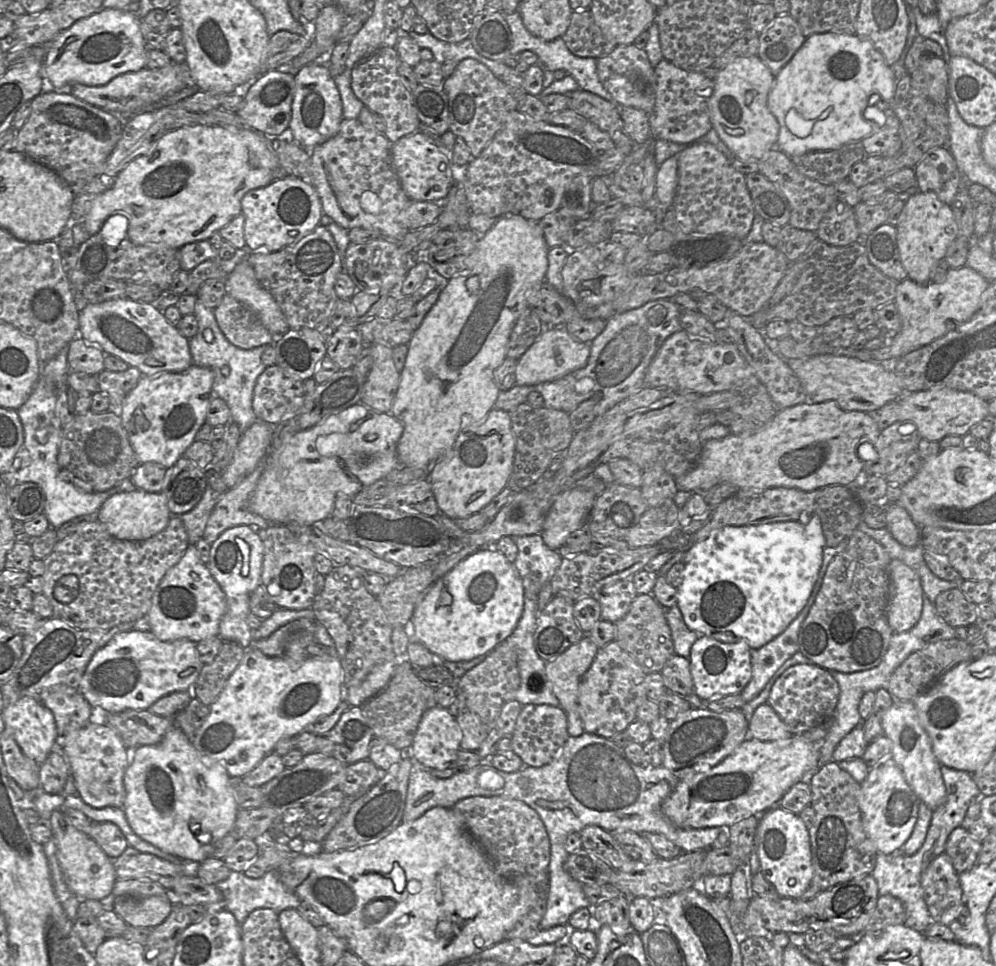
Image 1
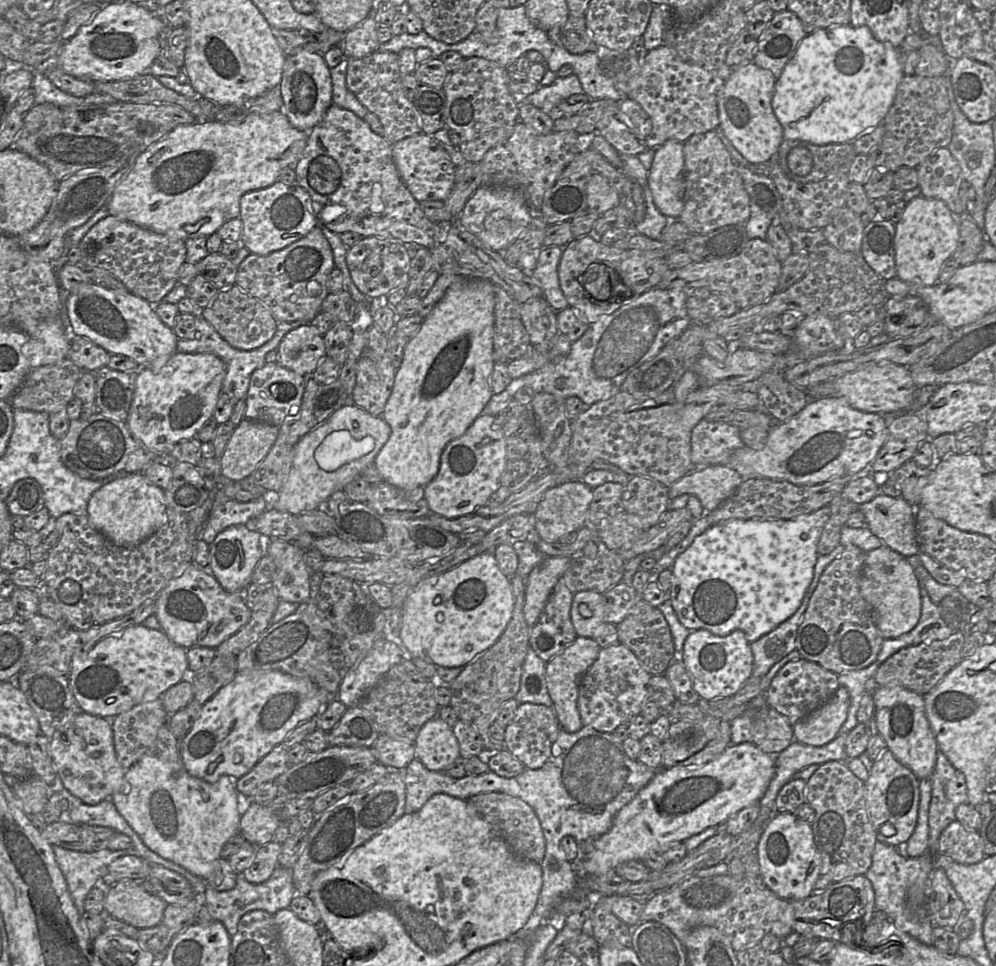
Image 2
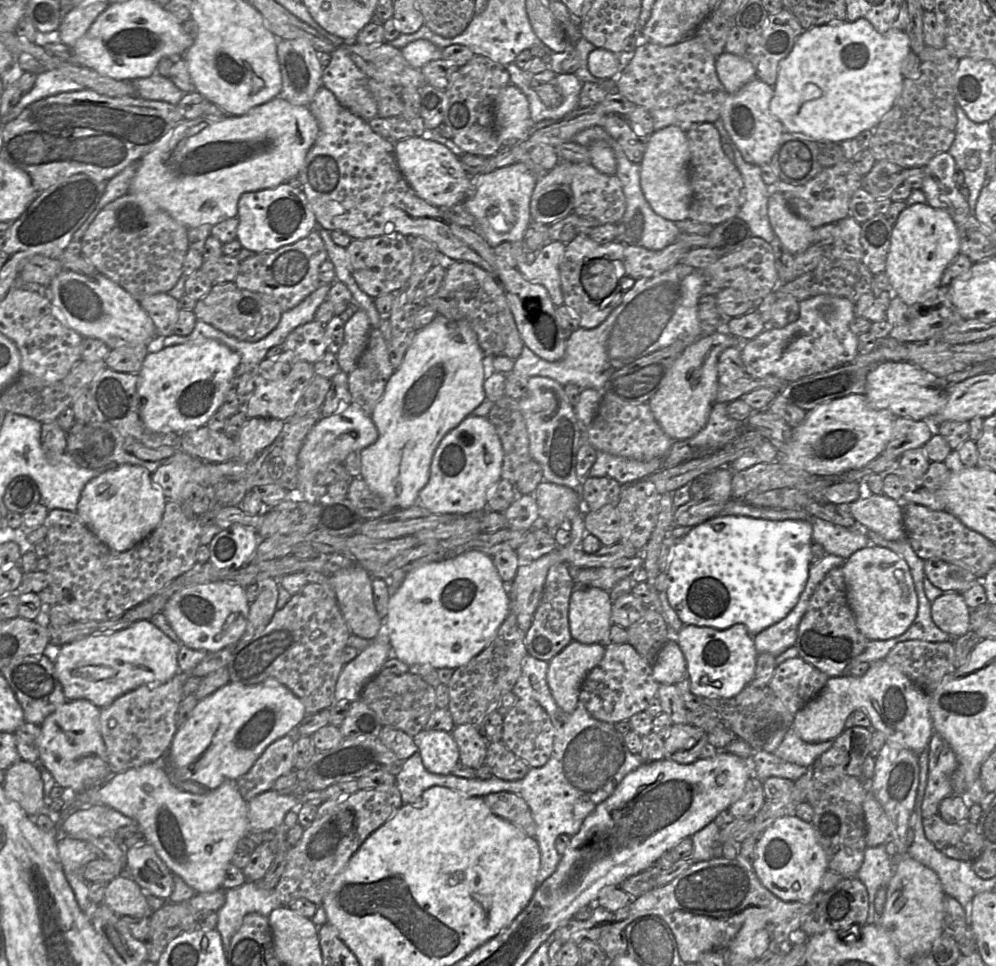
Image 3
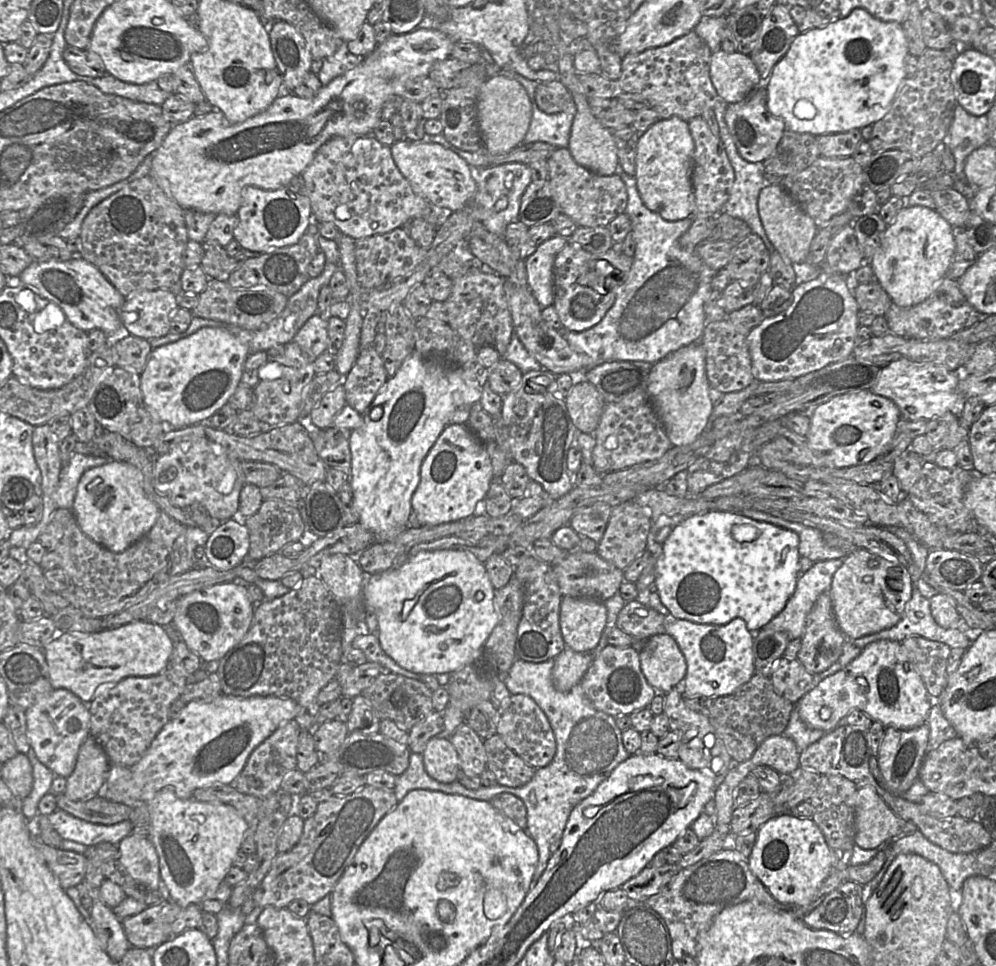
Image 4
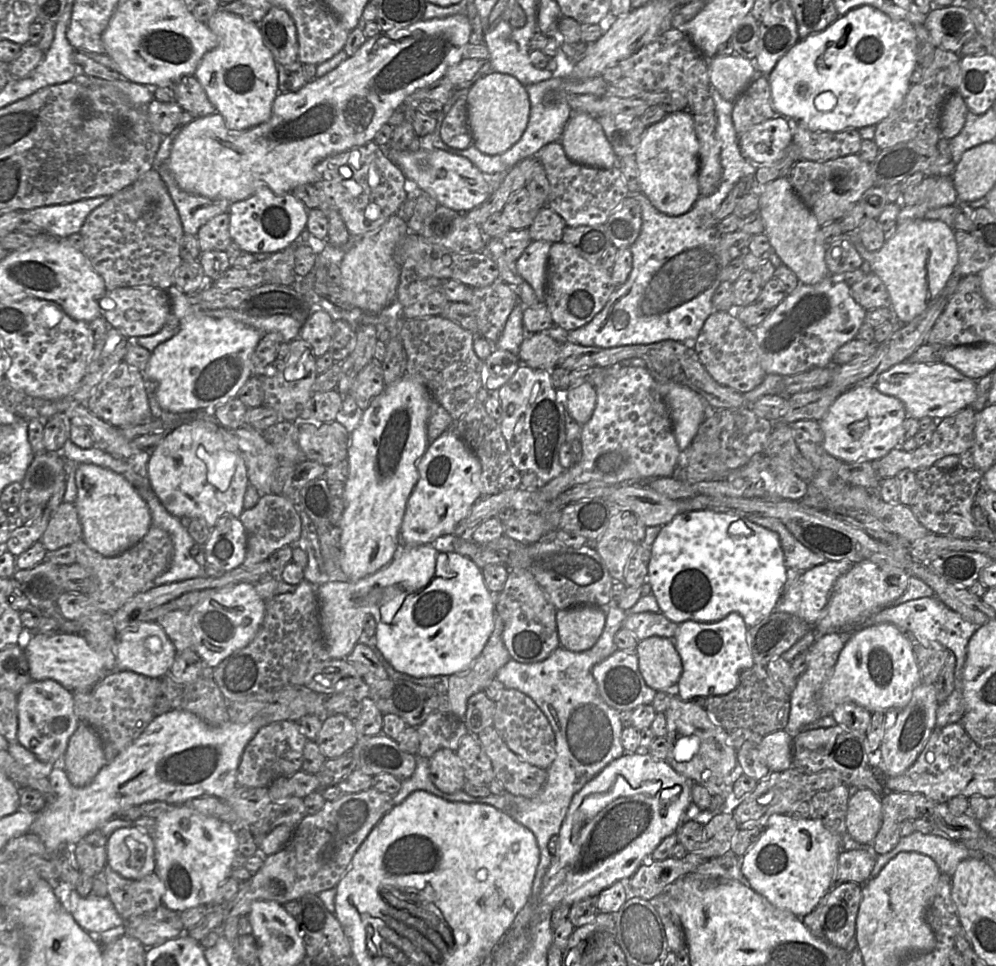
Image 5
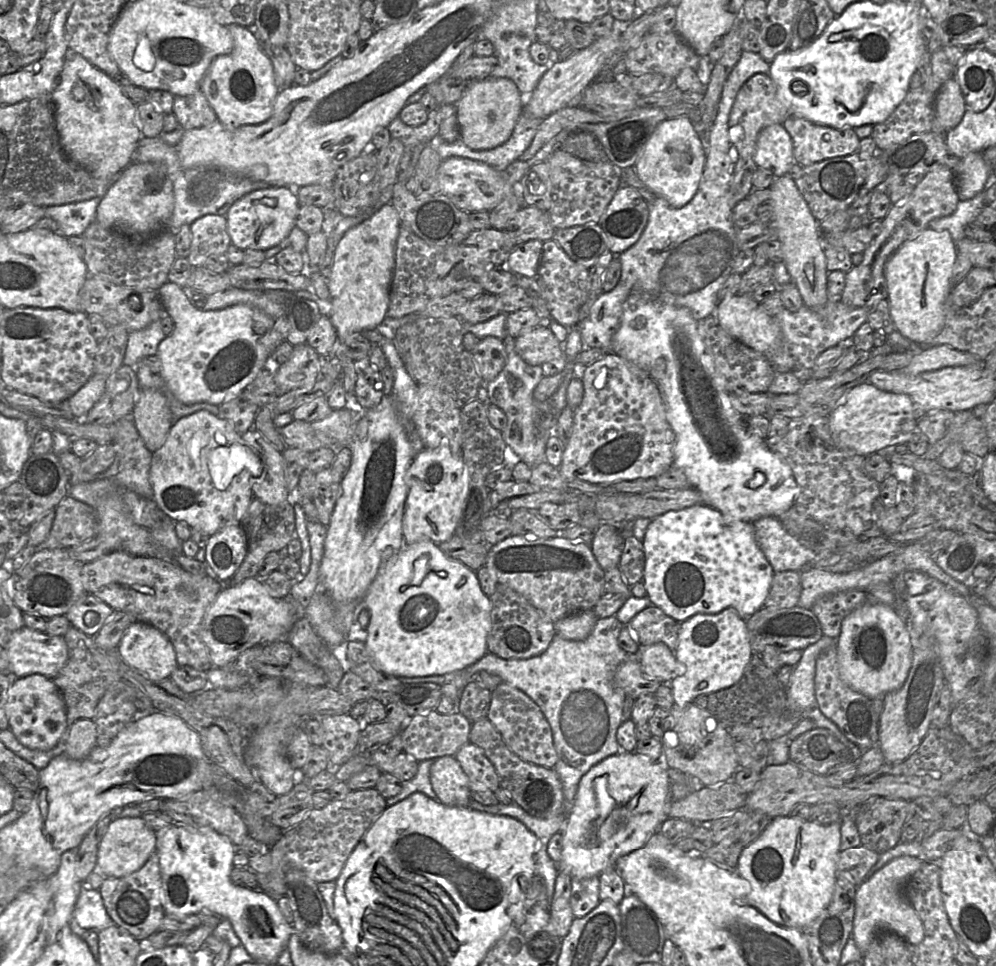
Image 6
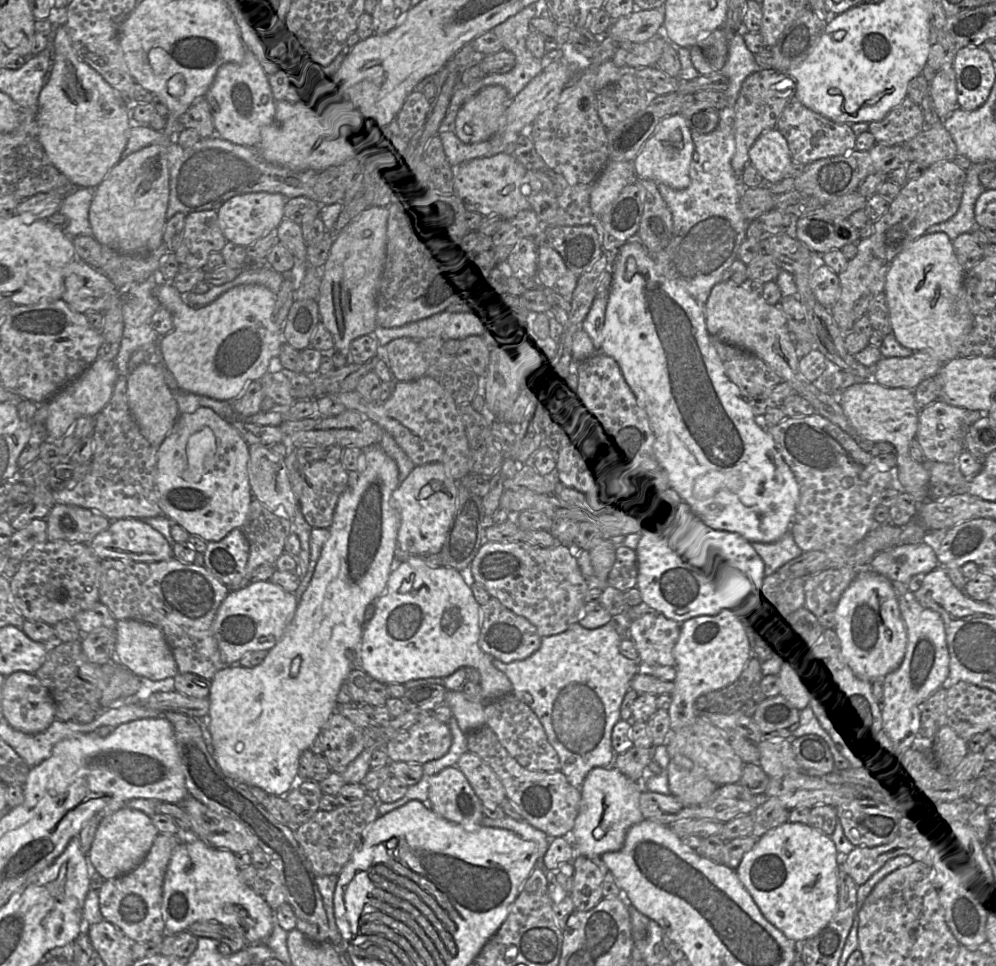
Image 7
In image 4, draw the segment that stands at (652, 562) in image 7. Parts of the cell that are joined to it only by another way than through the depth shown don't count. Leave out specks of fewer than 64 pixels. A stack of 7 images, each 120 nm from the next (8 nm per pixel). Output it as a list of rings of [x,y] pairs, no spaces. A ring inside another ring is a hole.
[[[707,511],[693,514],[685,518],[676,525],[669,537],[662,544],[662,553],[657,559],[655,569],[655,585],[661,602],[676,619],[690,620],[699,624],[725,625],[734,618],[745,620],[747,628],[755,633],[764,628],[775,616],[777,616],[786,606],[790,597],[794,594],[799,572],[799,536],[794,531],[757,520],[753,520],[738,512],[729,511]]]

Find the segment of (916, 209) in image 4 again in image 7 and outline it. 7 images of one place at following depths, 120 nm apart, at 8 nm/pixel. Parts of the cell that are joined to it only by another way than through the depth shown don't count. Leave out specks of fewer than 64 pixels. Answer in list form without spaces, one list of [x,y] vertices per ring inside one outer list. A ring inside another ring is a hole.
[[[944,232],[925,233],[892,261],[886,274],[884,294],[897,341],[914,352],[926,351],[941,363],[959,356],[959,347],[972,327],[964,277],[952,240]]]

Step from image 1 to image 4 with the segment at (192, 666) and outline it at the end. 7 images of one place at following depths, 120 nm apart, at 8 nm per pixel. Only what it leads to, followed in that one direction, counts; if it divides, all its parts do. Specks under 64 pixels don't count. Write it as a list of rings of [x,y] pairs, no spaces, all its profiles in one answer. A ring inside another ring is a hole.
[[[138,620],[99,632],[64,632],[51,639],[43,652],[53,688],[69,690],[84,703],[89,703],[97,689],[111,686],[126,677],[158,675],[170,666],[174,646],[174,640],[163,626]]]

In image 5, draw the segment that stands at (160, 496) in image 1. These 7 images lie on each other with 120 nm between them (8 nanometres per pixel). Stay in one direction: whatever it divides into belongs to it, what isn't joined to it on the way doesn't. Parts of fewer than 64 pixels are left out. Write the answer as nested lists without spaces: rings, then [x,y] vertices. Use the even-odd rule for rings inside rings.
[[[81,463],[76,470],[76,510],[83,540],[106,557],[117,556],[137,544],[149,531],[150,510],[137,490],[122,475],[94,464]]]

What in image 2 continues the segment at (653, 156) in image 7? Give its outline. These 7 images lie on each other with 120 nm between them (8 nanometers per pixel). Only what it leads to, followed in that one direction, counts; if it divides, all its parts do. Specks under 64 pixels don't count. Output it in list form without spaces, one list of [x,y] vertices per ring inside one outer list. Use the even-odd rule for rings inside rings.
[[[669,139],[656,148],[648,184],[659,211],[678,219],[684,207],[683,143]]]

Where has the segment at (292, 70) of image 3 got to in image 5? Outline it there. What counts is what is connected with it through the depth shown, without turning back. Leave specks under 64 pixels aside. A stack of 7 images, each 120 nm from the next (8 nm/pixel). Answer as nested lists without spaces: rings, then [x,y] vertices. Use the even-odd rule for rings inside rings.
[[[272,7],[257,24],[277,64],[287,65],[298,61],[297,31],[286,10]]]

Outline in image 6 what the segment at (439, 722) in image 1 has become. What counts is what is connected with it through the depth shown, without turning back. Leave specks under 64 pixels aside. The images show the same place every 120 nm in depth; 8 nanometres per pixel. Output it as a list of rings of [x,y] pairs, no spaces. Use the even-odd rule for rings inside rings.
[[[441,756],[430,767],[430,783],[439,802],[447,806],[468,807],[469,781],[455,756]]]

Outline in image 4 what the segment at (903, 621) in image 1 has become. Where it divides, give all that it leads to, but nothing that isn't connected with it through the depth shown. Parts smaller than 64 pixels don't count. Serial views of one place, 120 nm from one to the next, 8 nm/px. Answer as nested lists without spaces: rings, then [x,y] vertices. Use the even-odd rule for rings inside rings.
[[[856,549],[844,558],[829,589],[837,624],[848,640],[855,640],[895,626],[912,596],[908,570],[895,558]]]

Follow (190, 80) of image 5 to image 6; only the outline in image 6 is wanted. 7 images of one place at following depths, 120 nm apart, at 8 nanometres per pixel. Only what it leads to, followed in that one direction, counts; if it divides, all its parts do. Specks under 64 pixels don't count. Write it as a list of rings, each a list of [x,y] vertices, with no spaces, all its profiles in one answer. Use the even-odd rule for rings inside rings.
[[[200,90],[186,96],[174,96],[173,114],[184,130],[205,127],[218,119]]]

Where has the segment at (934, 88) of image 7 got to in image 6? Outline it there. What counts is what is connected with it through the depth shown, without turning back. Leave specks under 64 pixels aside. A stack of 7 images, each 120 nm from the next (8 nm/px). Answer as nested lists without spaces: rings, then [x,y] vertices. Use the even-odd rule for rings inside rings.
[[[953,77],[947,80],[935,97],[934,117],[944,129],[944,135],[958,126],[967,106],[961,88]]]

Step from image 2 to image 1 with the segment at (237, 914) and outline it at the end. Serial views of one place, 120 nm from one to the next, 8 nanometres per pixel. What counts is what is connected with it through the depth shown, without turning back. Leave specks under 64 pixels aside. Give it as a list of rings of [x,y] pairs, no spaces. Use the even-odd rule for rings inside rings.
[[[276,869],[268,870],[260,878],[250,878],[244,872],[231,871],[224,881],[215,885],[222,891],[223,900],[219,903],[206,905],[211,907],[212,910],[225,909],[230,911],[240,925],[255,909],[270,908],[276,913],[280,913],[288,908],[297,908],[301,902],[297,895],[283,884]]]

